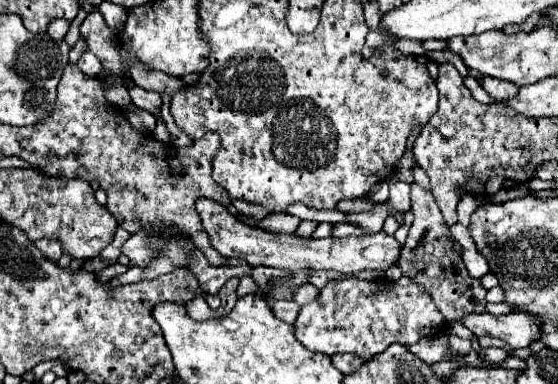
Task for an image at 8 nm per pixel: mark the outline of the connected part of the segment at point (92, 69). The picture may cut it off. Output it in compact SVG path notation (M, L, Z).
M85 52L85 54L79 58L77 66L79 66L79 70L83 70L83 72L89 74L89 76L99 76L99 70L101 70L99 58L97 58L95 54L91 54L91 52Z

